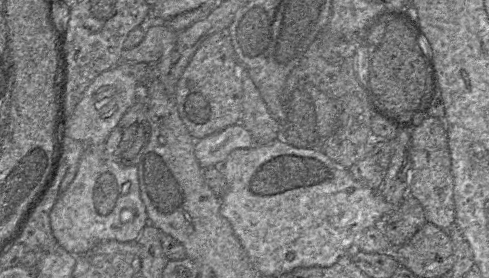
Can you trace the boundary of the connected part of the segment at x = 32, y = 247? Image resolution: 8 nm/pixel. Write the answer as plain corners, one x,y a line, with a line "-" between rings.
60,162
47,191
17,237
18,243
37,255
51,252
58,246
51,230
50,213
59,197
60,183
66,171
67,164

